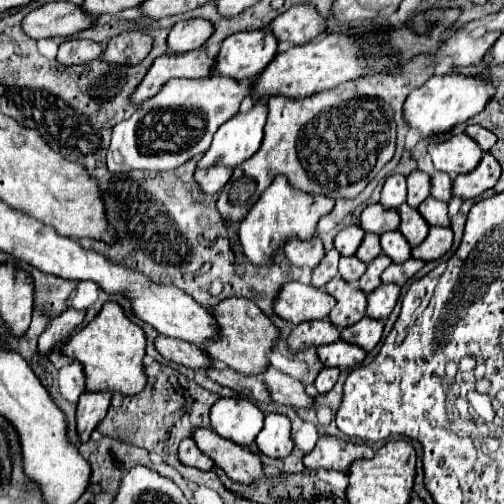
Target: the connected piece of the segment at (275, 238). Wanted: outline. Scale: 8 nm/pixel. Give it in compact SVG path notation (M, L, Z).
M275 177L275 181L269 185L267 191L259 197L259 201L251 207L247 217L241 221L239 239L245 257L253 265L267 265L267 261L273 261L275 251L281 247L283 241L287 241L291 235L299 235L301 239L311 239L315 233L315 225L319 217L327 215L335 205L335 199L323 197L323 195L311 195L295 189L289 185L287 177Z

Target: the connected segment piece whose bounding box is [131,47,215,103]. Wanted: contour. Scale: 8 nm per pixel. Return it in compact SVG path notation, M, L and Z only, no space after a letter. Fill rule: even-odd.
M199 47L189 53L181 53L181 55L161 55L155 59L145 79L131 95L131 101L135 103L147 101L147 97L159 93L163 83L167 83L169 79L211 77L213 67L215 67L215 57L209 55L205 47Z

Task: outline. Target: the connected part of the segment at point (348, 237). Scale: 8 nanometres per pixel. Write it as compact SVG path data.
M349 225L349 227L345 227L343 231L337 233L333 245L343 257L351 257L351 255L355 255L357 247L361 245L363 235L365 235L365 231L359 225Z

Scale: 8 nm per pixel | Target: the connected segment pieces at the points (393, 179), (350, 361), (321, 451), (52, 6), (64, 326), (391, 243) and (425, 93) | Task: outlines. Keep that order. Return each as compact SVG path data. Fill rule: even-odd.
M391 175L387 177L383 191L381 191L381 205L385 209L397 209L401 203L405 203L407 199L407 185L405 185L405 175Z
M337 341L333 345L321 345L317 349L317 355L319 355L319 361L323 363L323 367L347 369L347 367L359 365L367 353L361 347L355 347L345 341Z
M323 435L319 437L315 449L303 457L303 463L309 471L315 471L319 467L323 469L335 469L335 471L347 471L349 465L355 459L371 459L375 451L369 445L355 445L351 441Z
M57 1L31 11L23 19L23 31L33 39L71 37L93 27L93 23L95 17L85 13L79 5L69 1Z
M67 309L59 317L53 317L49 327L39 337L39 353L47 355L55 343L61 343L85 317L85 311Z
M389 231L381 235L381 249L387 257L391 257L393 263L403 263L411 257L409 243L401 237L399 231Z
M453 71L447 75L435 75L423 87L411 91L405 101L403 115L411 127L417 127L423 137L429 137L429 135L451 131L455 125L475 117L479 111L485 109L485 105L493 97L495 97L495 85L487 75L483 73L463 75Z

